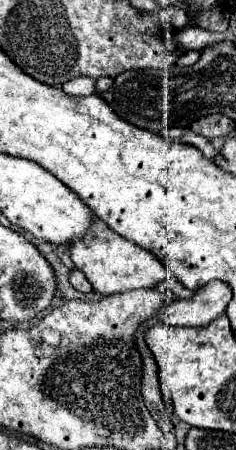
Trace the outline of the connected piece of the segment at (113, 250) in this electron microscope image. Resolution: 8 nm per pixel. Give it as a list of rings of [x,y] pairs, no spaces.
[[[94,219],[92,229],[82,239],[74,239],[72,245],[68,245],[68,251],[74,267],[82,271],[92,283],[94,291],[102,295],[156,287],[162,279],[170,275],[168,267],[164,267],[164,263],[156,255],[126,241],[118,233],[112,233],[112,229],[100,219]]]

